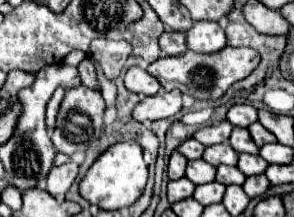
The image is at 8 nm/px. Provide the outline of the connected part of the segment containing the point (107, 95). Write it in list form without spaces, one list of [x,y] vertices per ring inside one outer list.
[[[97,62],[93,63],[96,69],[97,77],[101,85],[101,93],[107,107],[115,105],[117,89],[116,86],[111,86],[110,81],[105,77],[100,65]]]

